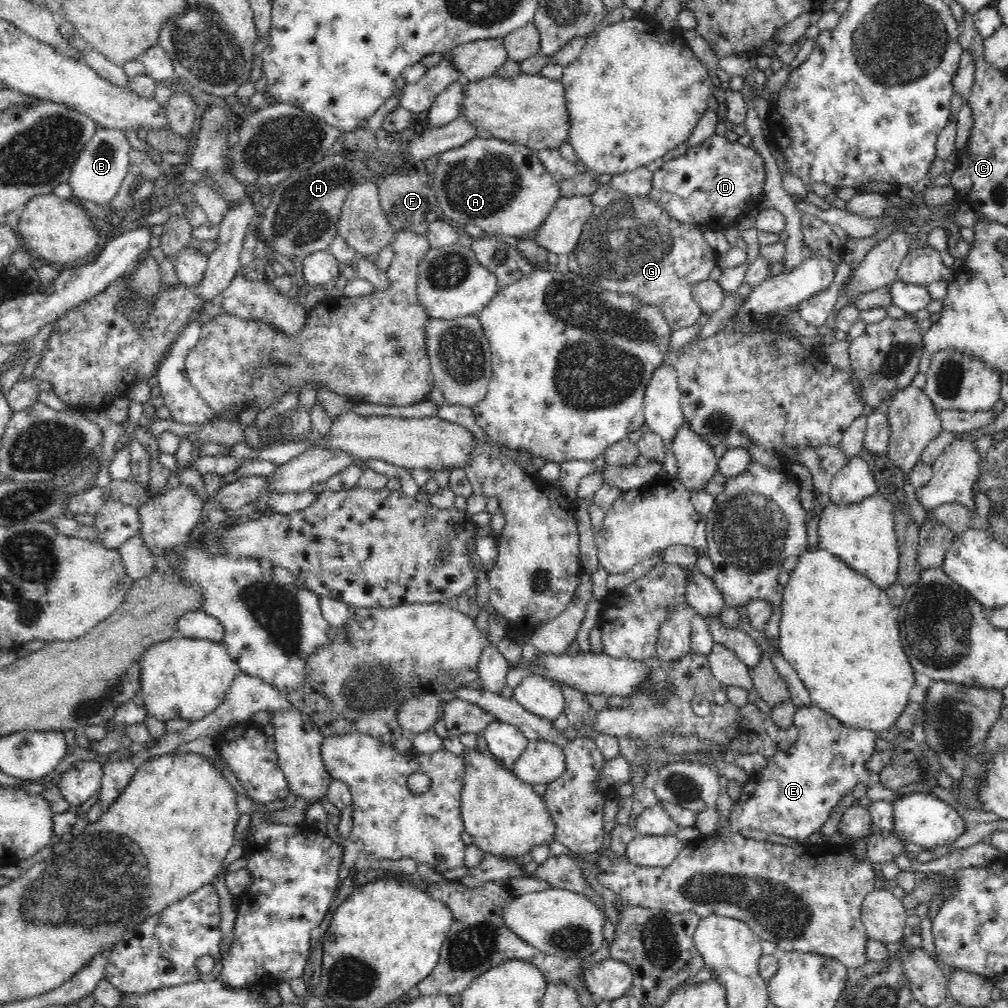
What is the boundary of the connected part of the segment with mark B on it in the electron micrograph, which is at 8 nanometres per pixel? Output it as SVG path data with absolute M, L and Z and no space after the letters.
M100 127L92 139L84 146L74 162L72 173L67 183L72 188L72 199L90 201L103 206L110 204L118 194L122 182L129 172L128 159L130 144L120 129Z

